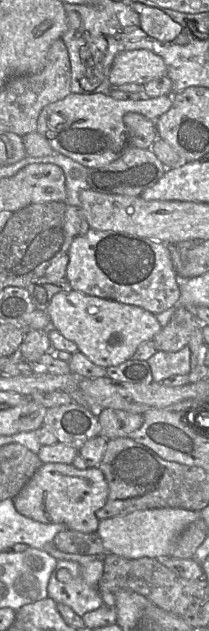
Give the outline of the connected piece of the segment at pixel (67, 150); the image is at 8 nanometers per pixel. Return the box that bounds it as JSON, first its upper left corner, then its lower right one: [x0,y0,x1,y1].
[37,93,173,168]

